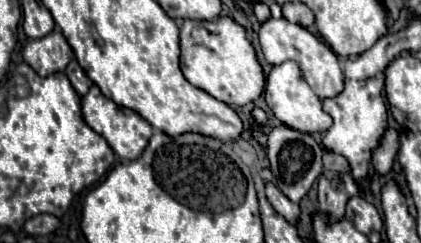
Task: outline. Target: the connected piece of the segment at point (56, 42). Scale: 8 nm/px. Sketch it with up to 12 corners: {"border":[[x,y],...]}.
{"border":[[62,31],[32,39],[24,61],[40,75],[64,71],[72,49]]}

